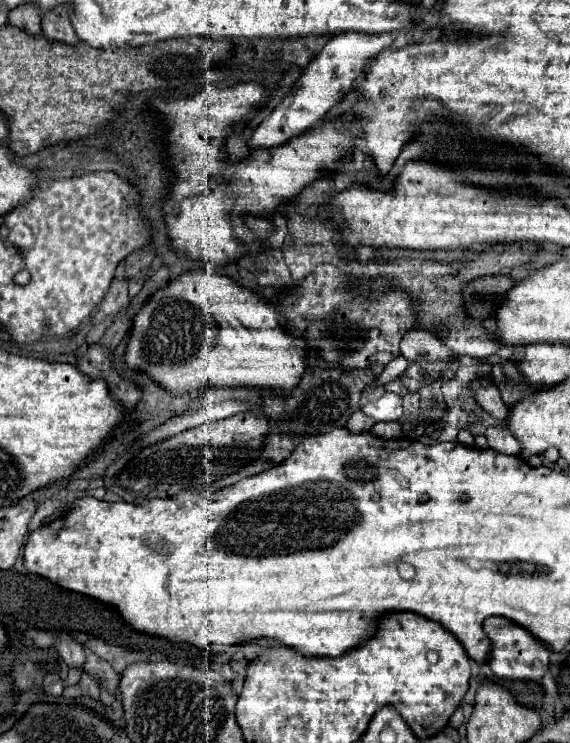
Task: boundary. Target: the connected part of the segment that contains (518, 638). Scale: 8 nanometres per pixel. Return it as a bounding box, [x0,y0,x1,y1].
[484,616,550,682]

